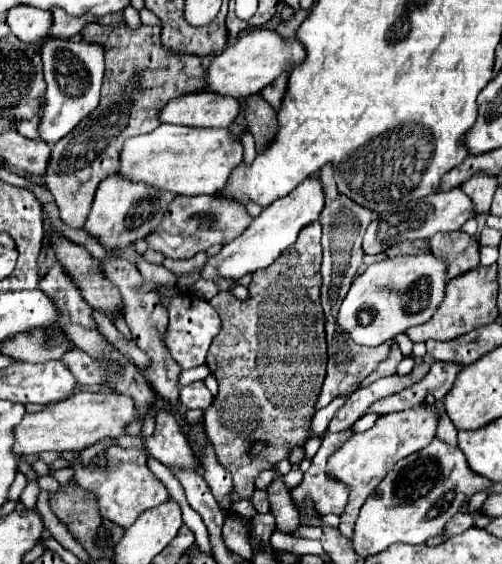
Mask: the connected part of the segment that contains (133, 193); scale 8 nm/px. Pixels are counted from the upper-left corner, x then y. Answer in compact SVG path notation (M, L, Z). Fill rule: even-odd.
M110 174L98 184L84 230L100 240L106 248L128 248L132 242L146 238L160 226L174 198L174 192L152 188L152 184L146 182L134 182L122 174Z

